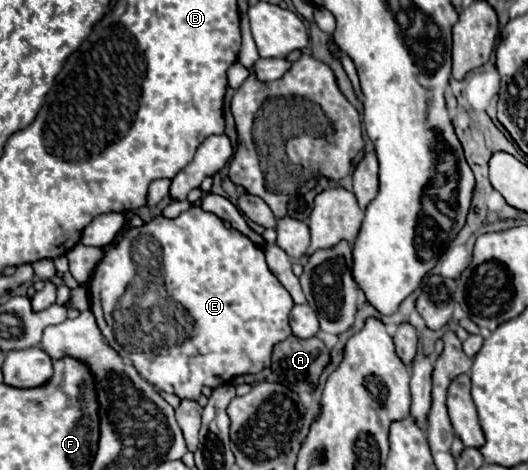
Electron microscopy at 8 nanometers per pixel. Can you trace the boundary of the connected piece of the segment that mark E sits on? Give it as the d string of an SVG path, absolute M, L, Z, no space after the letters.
M191 206L187 212L181 212L173 220L157 216L143 228L161 244L165 286L167 294L175 300L177 310L159 310L157 316L149 318L129 318L127 310L119 310L117 300L123 296L127 284L135 276L135 262L131 260L127 240L111 248L93 274L89 294L91 312L95 314L97 326L103 332L105 340L119 352L119 356L129 358L137 372L159 390L191 400L197 400L201 396L201 386L217 388L235 376L257 374L267 368L271 364L273 346L291 334L289 312L293 308L293 300L291 294L279 284L279 280L271 276L263 250L239 230L225 228L217 216L203 212L199 206Z

